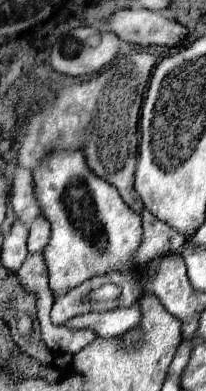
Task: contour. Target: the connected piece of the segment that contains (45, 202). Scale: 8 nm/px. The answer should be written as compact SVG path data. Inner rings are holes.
M58 150L56 154L50 154L42 160L42 166L34 170L34 192L36 200L42 208L42 214L52 224L52 238L50 244L44 250L44 258L50 270L50 288L54 290L54 300L64 296L74 286L108 272L126 272L130 274L134 270L134 254L142 242L142 222L140 214L136 214L132 208L124 204L118 190L98 178L88 166L80 152L66 152Z

